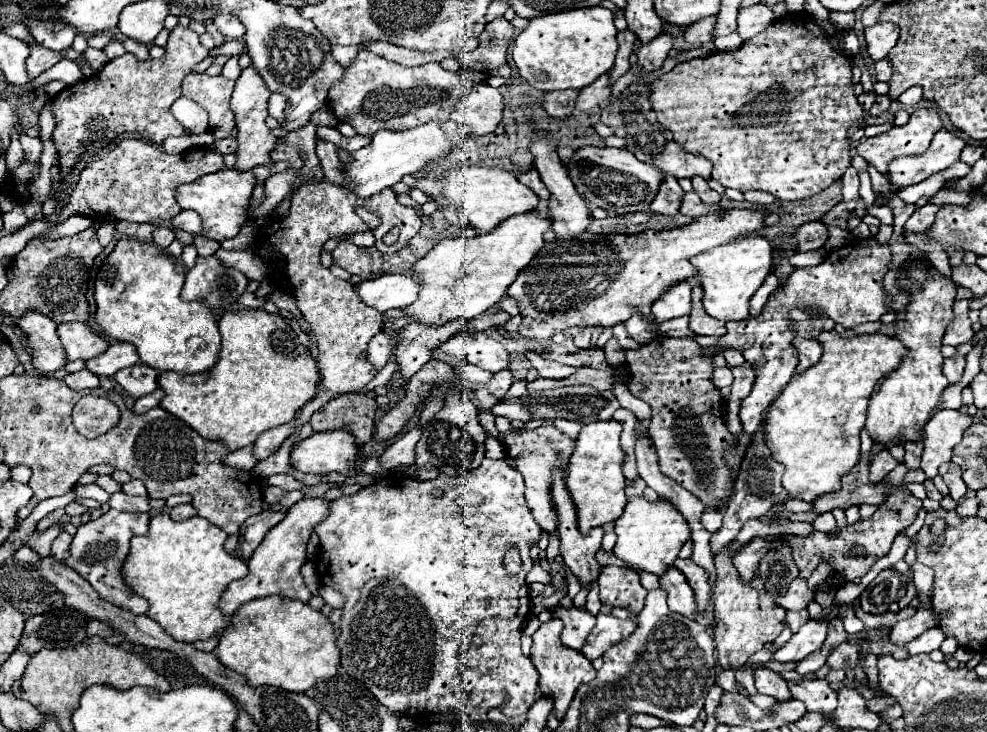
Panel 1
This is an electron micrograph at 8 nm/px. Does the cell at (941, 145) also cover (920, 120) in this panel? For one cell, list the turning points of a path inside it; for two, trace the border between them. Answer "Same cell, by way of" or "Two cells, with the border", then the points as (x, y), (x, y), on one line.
Two cells, with the border (888, 178), (889, 165), (894, 160), (897, 160), (899, 157), (926, 153), (930, 149), (935, 133), (943, 128)

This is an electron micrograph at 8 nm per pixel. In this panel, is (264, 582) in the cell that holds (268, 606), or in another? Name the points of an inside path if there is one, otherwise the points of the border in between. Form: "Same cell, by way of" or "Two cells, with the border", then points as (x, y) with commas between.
Two cells, with the border (230, 616), (233, 616), (233, 613), (241, 605), (253, 601), (253, 599), (270, 597), (271, 595), (298, 599), (303, 601), (303, 603), (308, 603)

